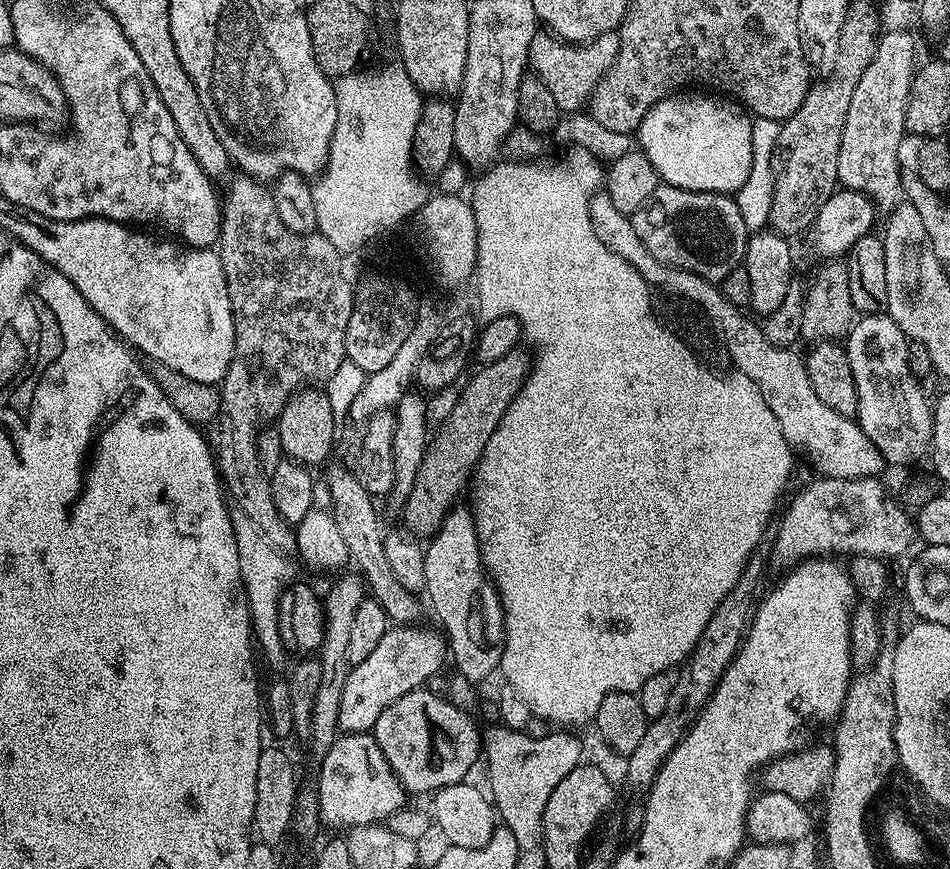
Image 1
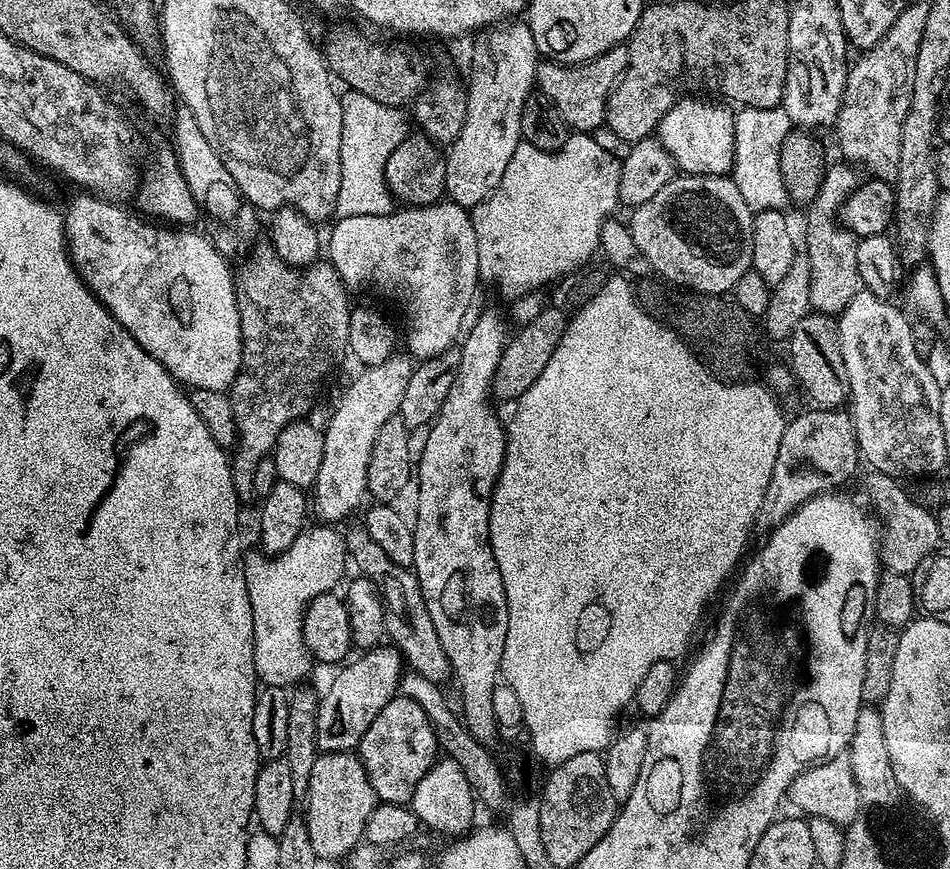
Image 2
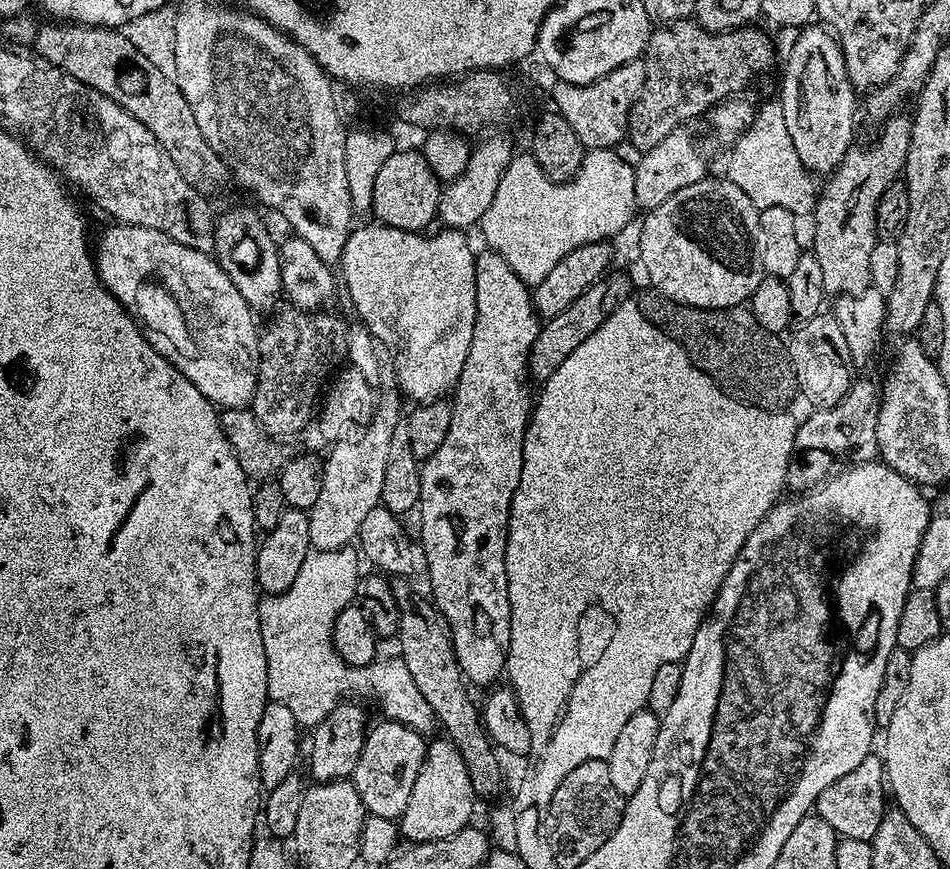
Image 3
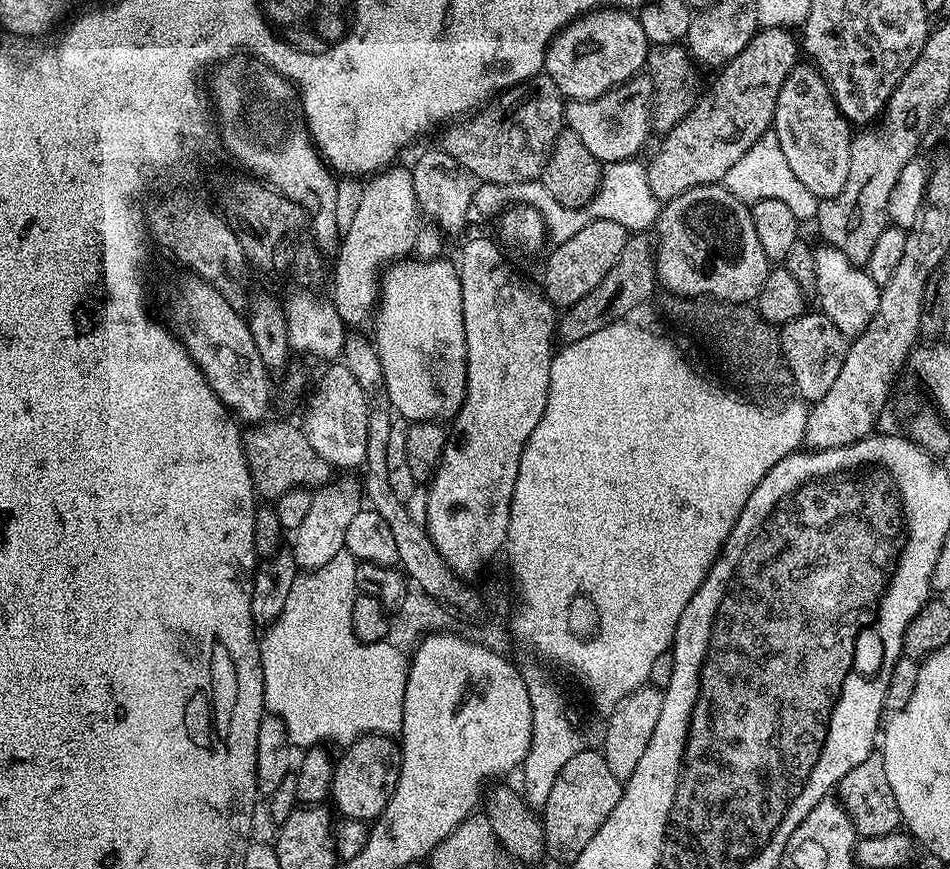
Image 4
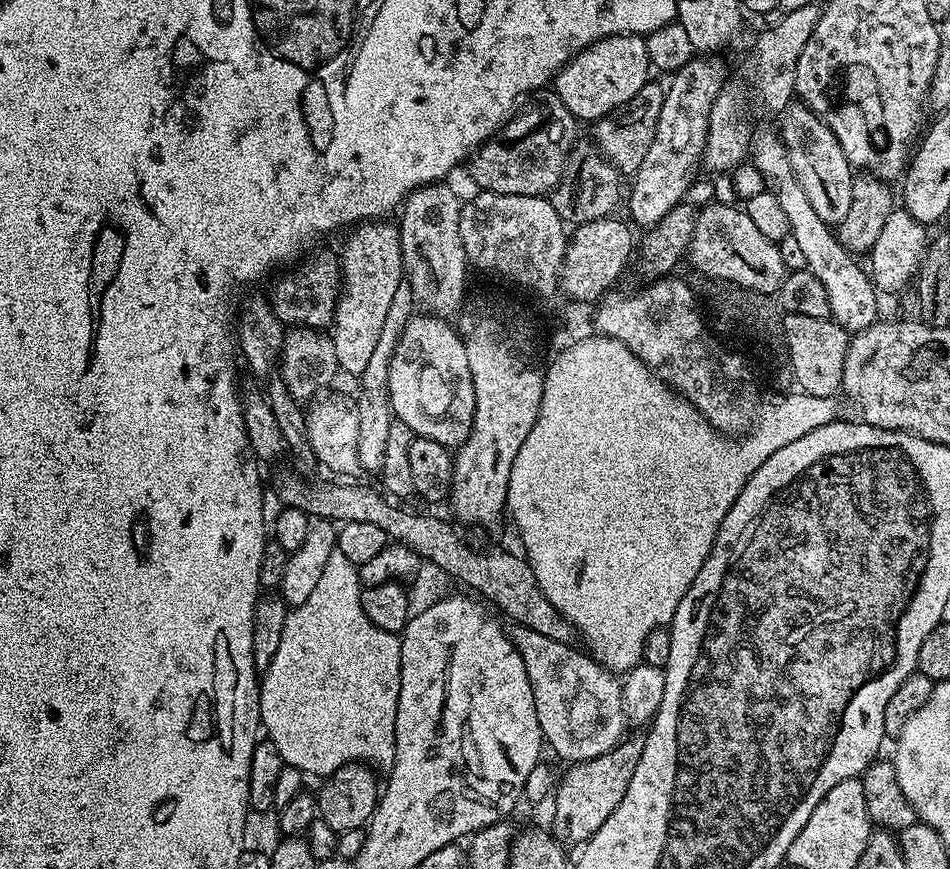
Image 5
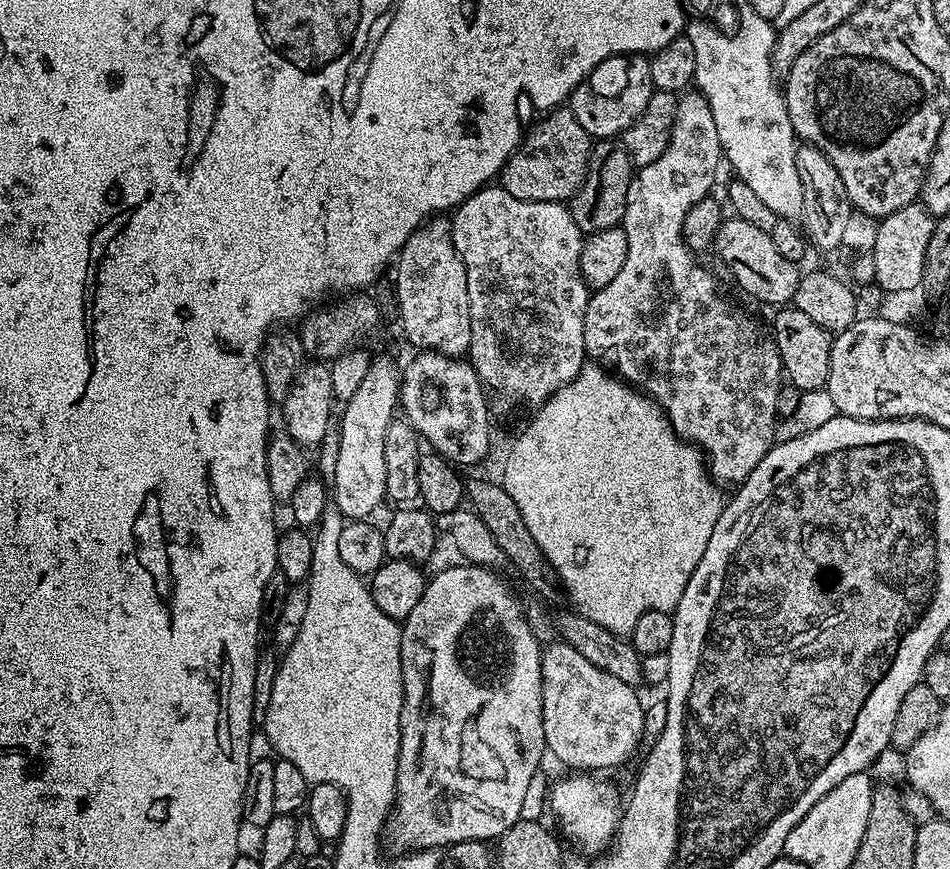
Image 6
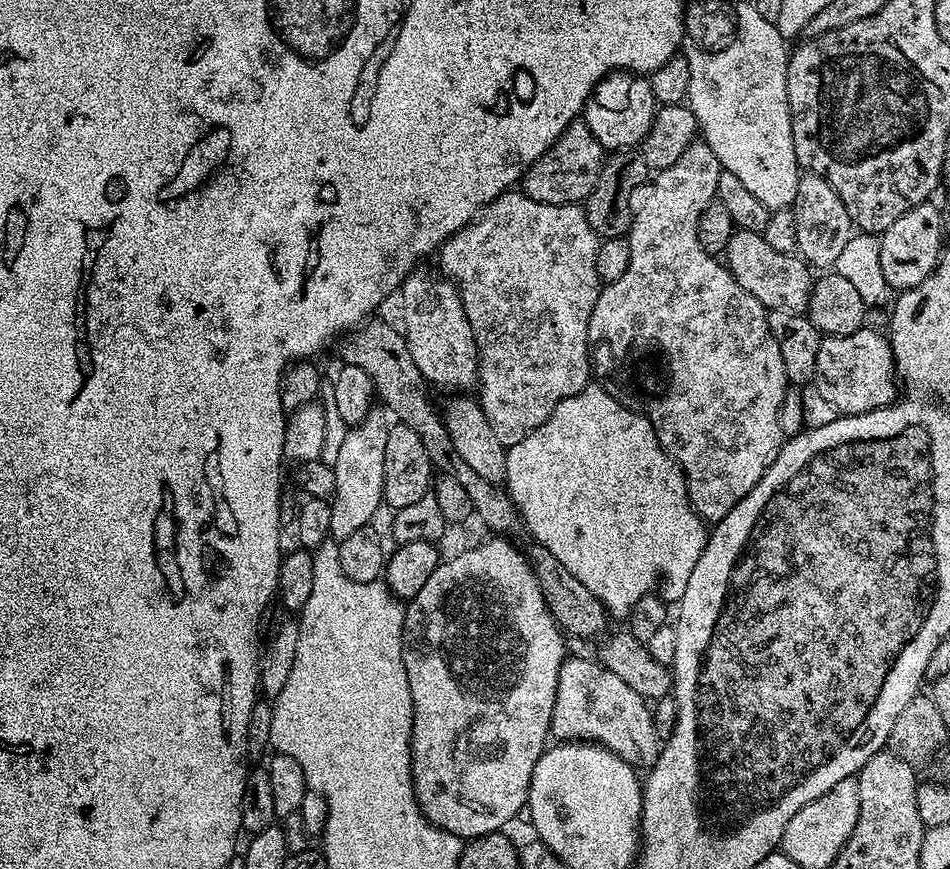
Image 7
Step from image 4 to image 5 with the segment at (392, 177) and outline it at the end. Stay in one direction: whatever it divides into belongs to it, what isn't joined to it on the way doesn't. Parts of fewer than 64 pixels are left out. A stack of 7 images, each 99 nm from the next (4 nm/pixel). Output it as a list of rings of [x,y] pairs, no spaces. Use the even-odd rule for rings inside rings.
[[[364,222],[353,227],[344,244],[344,252],[339,253],[342,287],[330,335],[334,342],[334,354],[338,354],[340,372],[349,372],[353,378],[361,377],[369,365],[377,349],[382,326],[386,323],[386,314],[393,305],[394,294],[399,283],[406,278],[399,227],[395,223],[380,223],[384,222]]]

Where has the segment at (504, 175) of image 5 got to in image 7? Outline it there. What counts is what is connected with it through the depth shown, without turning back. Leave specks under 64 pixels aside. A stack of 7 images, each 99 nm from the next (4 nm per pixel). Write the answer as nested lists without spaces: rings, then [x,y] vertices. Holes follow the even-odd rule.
[[[577,118],[568,124],[560,138],[547,149],[535,163],[529,165],[521,175],[520,188],[524,195],[535,201],[550,205],[581,203],[593,192],[606,156],[604,149],[583,119]]]

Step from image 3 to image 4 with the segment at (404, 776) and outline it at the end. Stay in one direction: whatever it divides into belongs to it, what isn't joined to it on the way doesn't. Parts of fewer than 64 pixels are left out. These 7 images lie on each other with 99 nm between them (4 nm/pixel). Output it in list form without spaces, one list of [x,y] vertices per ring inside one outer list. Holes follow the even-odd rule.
[[[362,736],[359,740],[355,740],[352,744],[347,745],[343,749],[344,752],[335,761],[332,770],[332,795],[331,803],[336,803],[335,811],[339,813],[343,819],[352,819],[356,821],[372,822],[376,817],[382,814],[382,810],[386,806],[386,802],[390,802],[390,798],[396,789],[398,782],[398,774],[400,773],[400,745],[391,736]]]

